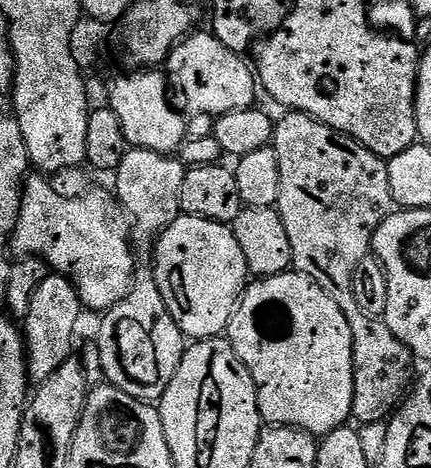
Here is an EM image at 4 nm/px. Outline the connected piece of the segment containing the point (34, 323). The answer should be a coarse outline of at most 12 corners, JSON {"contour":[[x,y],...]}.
{"contour":[[47,273],[24,319],[26,373],[48,380],[71,361],[84,307]]}

